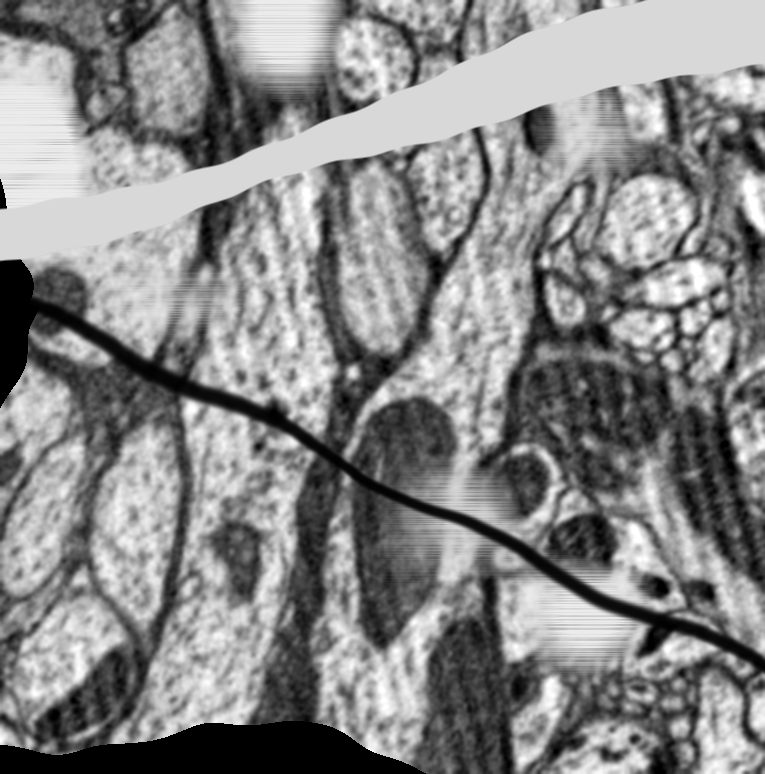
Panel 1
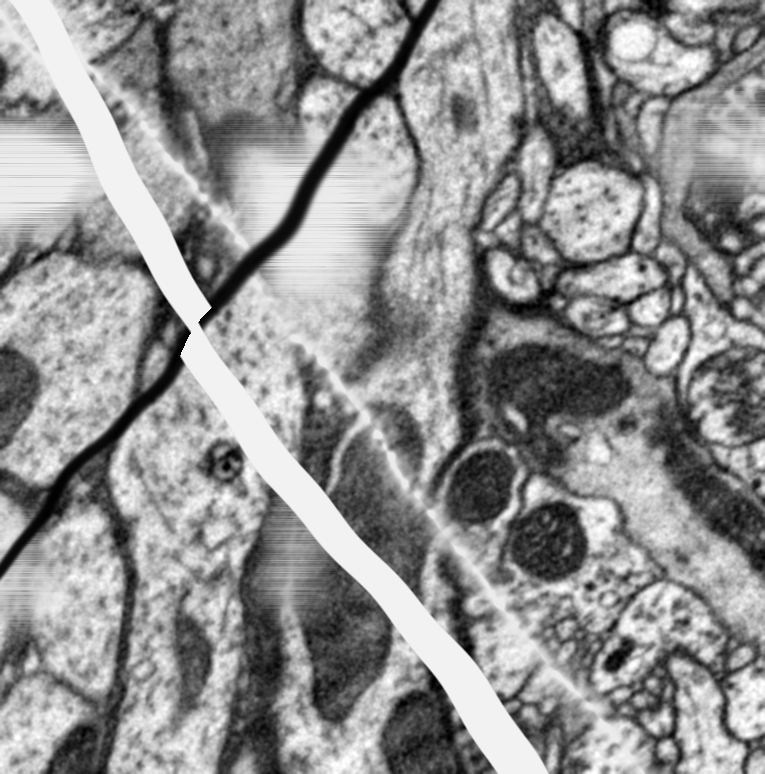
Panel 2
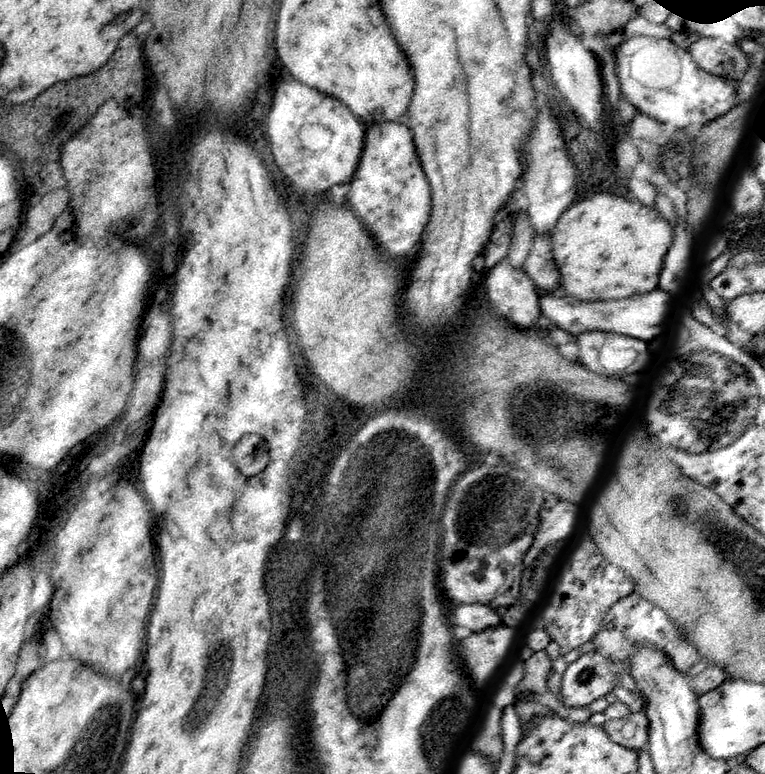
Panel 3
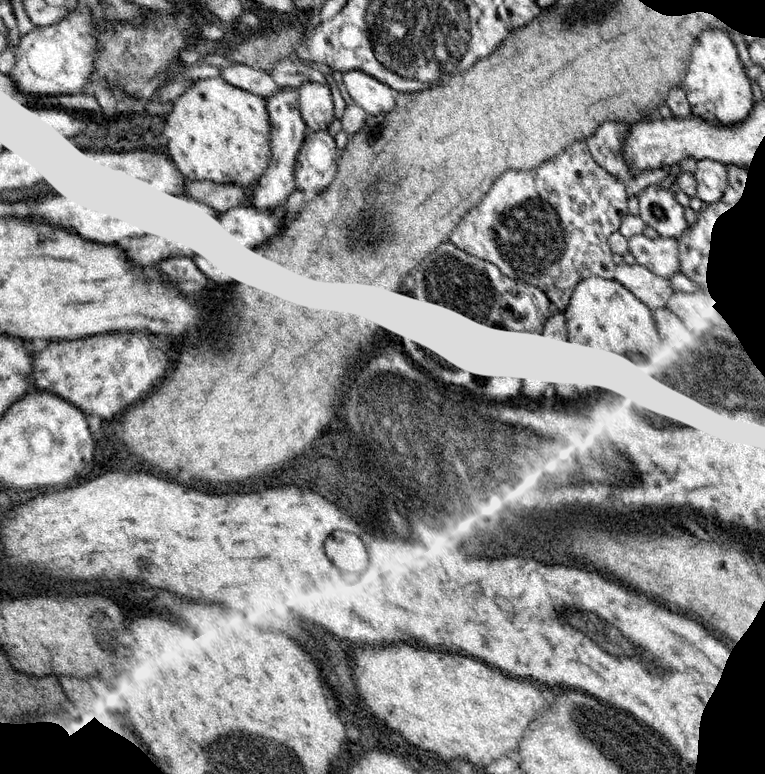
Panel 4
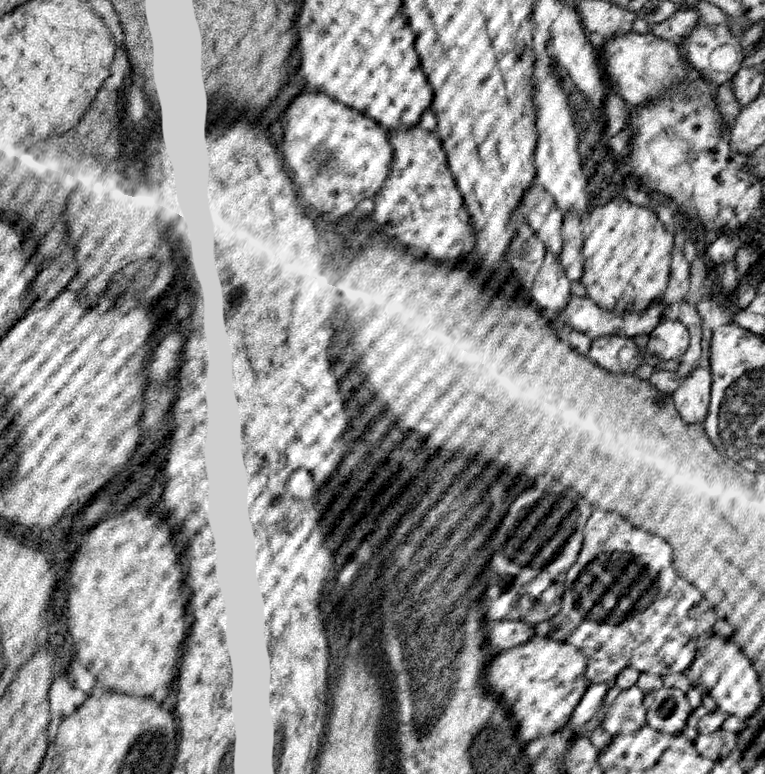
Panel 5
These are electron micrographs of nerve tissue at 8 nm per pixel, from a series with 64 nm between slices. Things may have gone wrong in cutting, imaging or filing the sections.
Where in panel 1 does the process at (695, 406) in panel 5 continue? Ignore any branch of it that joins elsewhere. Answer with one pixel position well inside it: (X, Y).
(712, 351)

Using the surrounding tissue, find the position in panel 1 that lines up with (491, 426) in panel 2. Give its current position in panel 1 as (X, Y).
(528, 430)

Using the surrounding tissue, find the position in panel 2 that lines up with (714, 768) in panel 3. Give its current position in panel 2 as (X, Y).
(733, 752)

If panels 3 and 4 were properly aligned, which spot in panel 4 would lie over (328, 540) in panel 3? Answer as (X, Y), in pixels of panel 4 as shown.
(440, 501)

